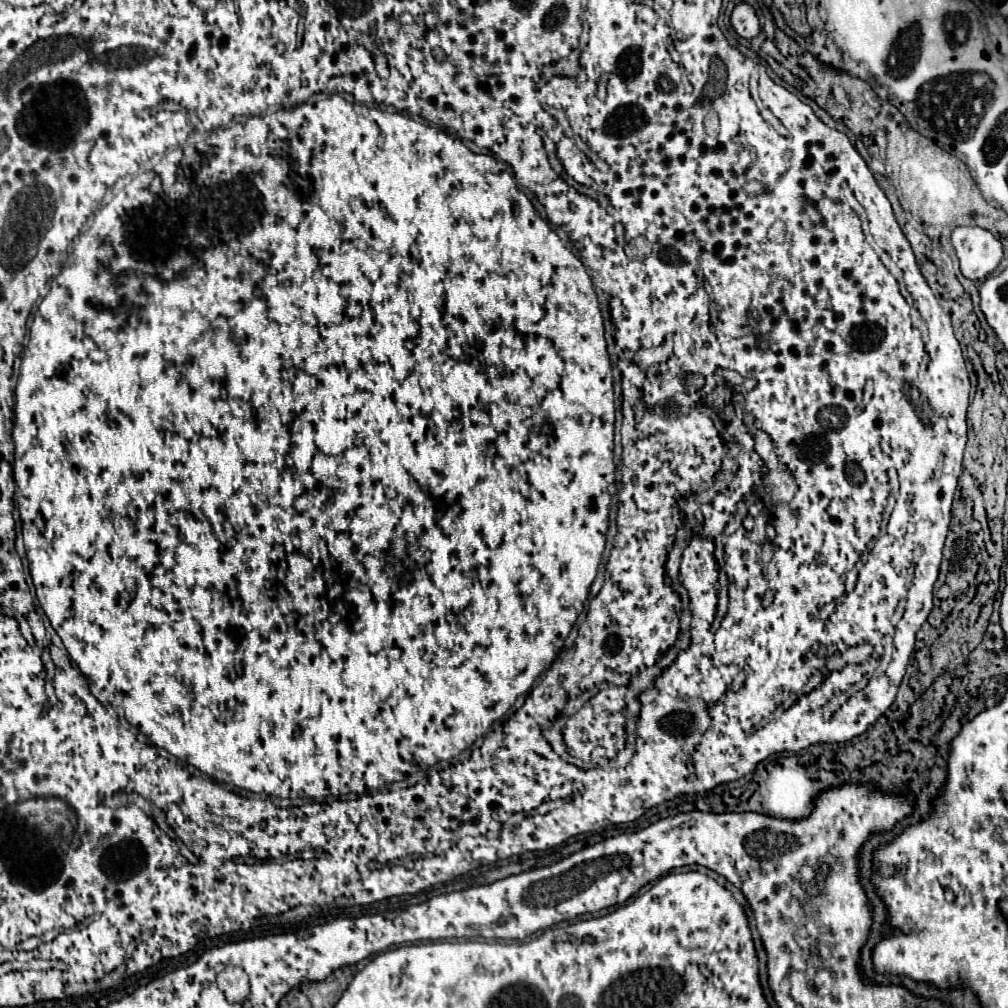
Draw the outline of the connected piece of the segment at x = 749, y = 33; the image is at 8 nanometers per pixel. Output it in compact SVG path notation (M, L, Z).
M745 2L731 12L731 26L741 38L755 38L759 34L759 18L752 6Z

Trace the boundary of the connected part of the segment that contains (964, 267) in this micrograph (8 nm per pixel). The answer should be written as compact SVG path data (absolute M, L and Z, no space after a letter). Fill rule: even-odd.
M977 226L955 228L951 236L961 272L969 280L987 278L1003 258L1003 244L991 232Z

